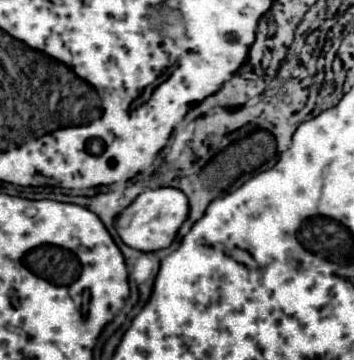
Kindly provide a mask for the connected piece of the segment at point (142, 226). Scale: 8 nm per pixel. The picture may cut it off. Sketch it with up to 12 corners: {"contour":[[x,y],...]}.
{"contour":[[145,188],[119,216],[121,240],[167,248],[189,202],[177,188]]}

